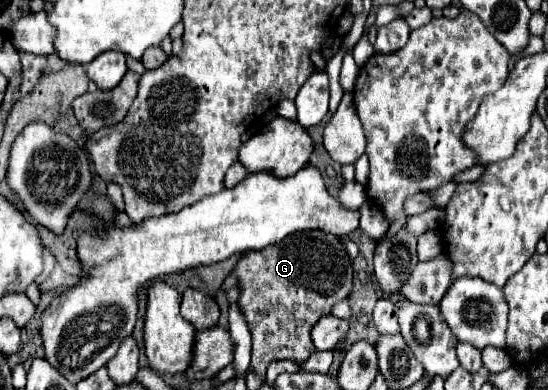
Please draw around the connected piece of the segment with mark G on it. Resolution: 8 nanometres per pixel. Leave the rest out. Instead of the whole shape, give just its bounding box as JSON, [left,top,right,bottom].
[233,230,353,374]

